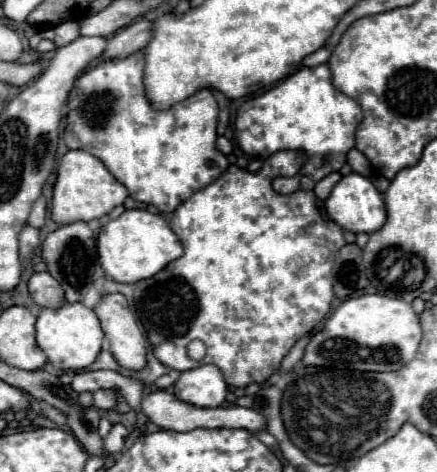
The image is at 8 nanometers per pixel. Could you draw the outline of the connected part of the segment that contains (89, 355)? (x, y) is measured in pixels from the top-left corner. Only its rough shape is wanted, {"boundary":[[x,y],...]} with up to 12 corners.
{"boundary":[[82,303],[42,309],[36,343],[58,371],[80,371],[102,347]]}

